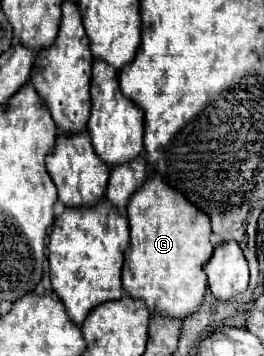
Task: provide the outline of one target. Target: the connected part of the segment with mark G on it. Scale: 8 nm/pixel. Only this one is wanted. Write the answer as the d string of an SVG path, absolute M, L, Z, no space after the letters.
M152 175L132 195L128 203L130 245L122 267L122 285L128 297L140 299L150 315L162 315L184 321L200 311L206 283L206 261L212 257L210 245L210 219L190 205L182 193L162 181L160 175Z

